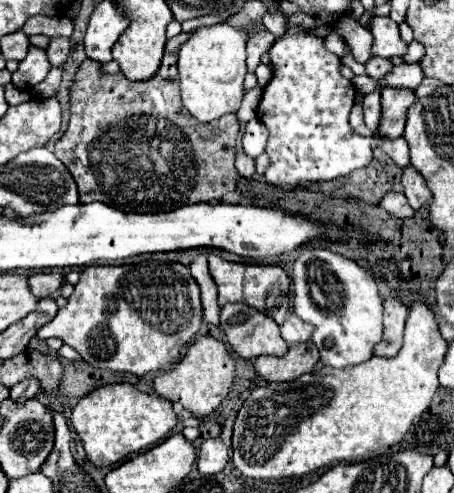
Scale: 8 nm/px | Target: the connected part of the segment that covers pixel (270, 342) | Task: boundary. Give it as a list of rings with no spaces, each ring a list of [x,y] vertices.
[[[246,304],[222,306],[220,328],[224,330],[232,350],[246,360],[254,360],[262,354],[284,356],[288,350],[278,324],[270,320],[270,316],[264,316]]]

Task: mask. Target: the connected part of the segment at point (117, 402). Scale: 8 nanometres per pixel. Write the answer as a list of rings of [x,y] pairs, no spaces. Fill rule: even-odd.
[[[108,384],[86,394],[72,410],[70,420],[90,462],[96,466],[110,466],[164,440],[176,426],[178,418],[172,410],[172,402],[160,396],[140,392],[132,384]]]

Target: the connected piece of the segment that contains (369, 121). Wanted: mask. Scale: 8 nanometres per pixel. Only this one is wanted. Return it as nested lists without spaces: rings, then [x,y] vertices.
[[[370,92],[362,100],[364,110],[364,122],[366,126],[376,134],[376,124],[380,124],[380,92]]]

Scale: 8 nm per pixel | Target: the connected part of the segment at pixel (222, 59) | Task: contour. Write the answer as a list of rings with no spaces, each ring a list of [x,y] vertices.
[[[230,24],[202,26],[190,32],[190,38],[180,46],[178,72],[180,96],[190,114],[200,122],[212,122],[240,108],[246,76],[246,42],[248,34]]]

